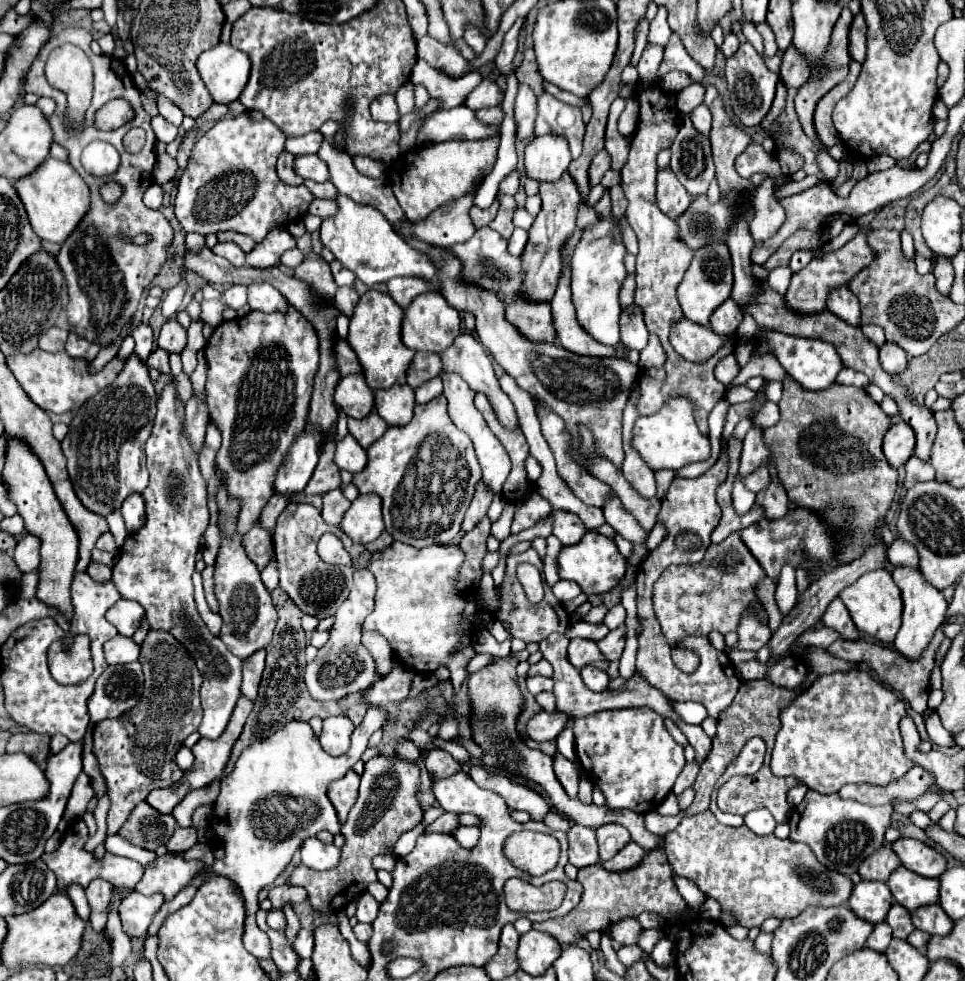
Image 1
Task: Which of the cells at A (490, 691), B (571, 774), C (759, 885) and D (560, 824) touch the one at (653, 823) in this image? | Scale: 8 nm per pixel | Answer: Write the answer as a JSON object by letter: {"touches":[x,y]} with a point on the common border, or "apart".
{"A":{"touches":[648,830]},"B":"apart","C":{"touches":[675,827]},"D":"apart"}

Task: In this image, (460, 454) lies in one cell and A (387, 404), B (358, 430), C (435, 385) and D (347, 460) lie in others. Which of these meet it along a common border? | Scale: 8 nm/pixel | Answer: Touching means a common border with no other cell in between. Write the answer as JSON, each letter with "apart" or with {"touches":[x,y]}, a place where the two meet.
{"A":{"touches":[408,422]},"B":{"touches":[378,438]},"C":{"touches":[430,400]},"D":{"touches":[365,465]}}

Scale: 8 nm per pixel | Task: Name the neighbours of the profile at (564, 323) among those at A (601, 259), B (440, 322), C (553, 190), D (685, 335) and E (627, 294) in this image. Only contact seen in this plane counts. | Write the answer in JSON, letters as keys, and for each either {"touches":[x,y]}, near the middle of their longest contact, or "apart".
{"A":{"touches":[576,314]},"B":"apart","C":{"touches":[557,279]},"D":"apart","E":"apart"}

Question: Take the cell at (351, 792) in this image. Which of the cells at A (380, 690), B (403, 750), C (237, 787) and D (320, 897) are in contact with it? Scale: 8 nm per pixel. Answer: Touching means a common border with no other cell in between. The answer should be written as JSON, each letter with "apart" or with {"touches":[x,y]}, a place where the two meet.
{"A":"apart","B":"apart","C":{"touches":[329,797]},"D":{"touches":[355,801]}}

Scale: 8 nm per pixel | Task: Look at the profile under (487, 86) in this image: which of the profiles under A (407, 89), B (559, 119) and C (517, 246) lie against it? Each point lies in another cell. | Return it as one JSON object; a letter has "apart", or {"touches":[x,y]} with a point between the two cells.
{"A":"apart","B":"apart","C":"apart"}

